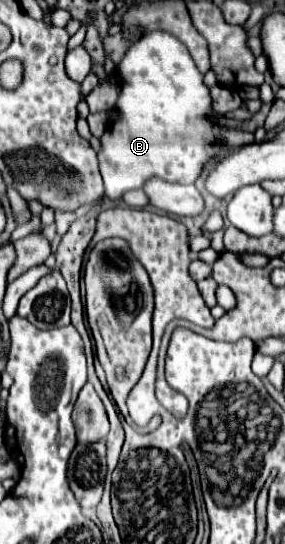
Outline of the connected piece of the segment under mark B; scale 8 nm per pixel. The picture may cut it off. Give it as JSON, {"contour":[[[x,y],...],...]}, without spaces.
{"contour":[[[153,31],[133,43],[119,63],[119,75],[123,79],[123,87],[119,93],[117,109],[121,111],[121,119],[111,125],[103,133],[101,151],[99,151],[99,167],[101,177],[105,183],[105,195],[109,199],[121,199],[125,191],[141,189],[143,183],[151,177],[161,177],[169,183],[189,185],[195,183],[203,165],[219,153],[213,145],[227,145],[227,147],[241,147],[253,141],[251,133],[237,131],[237,129],[221,129],[213,123],[211,115],[211,95],[209,87],[203,85],[203,75],[197,71],[187,47],[165,31]]]}

